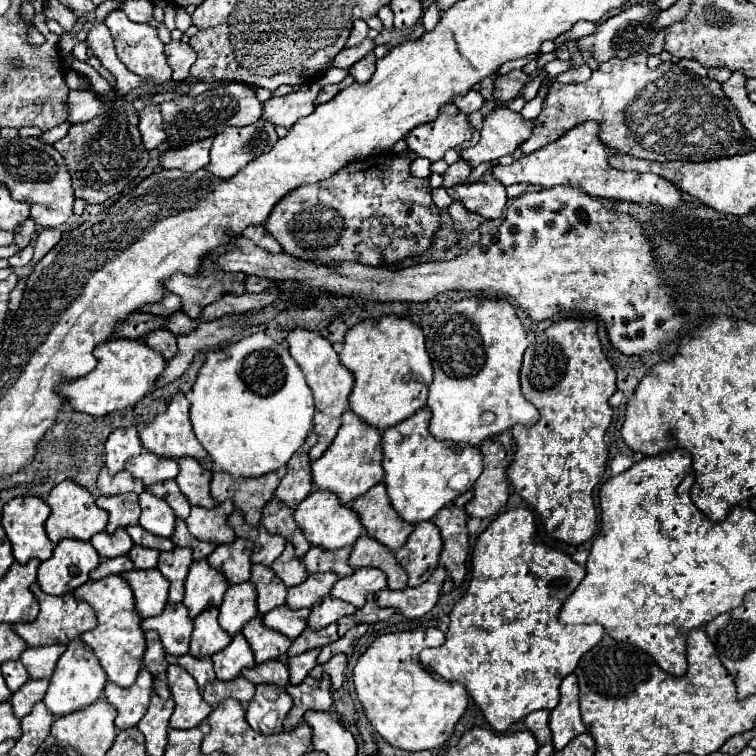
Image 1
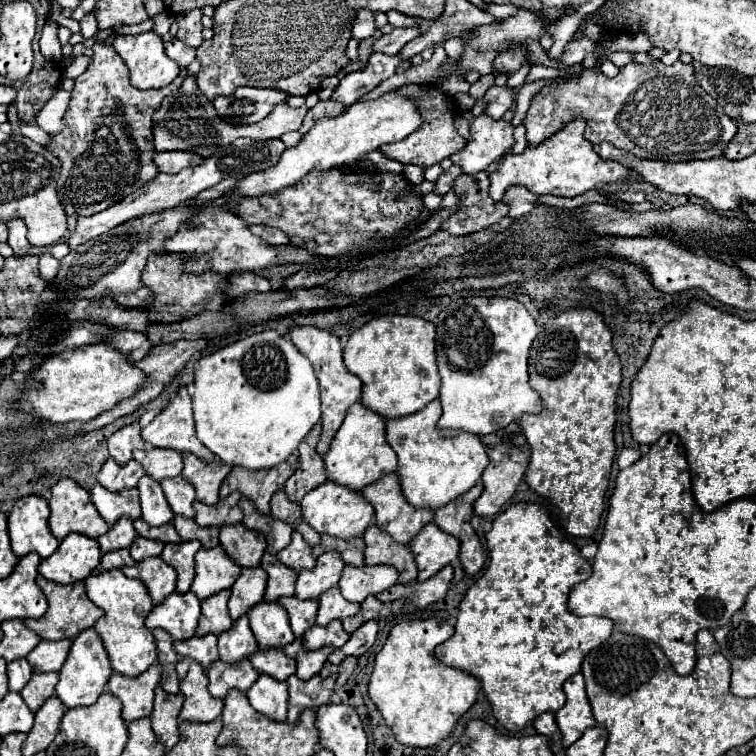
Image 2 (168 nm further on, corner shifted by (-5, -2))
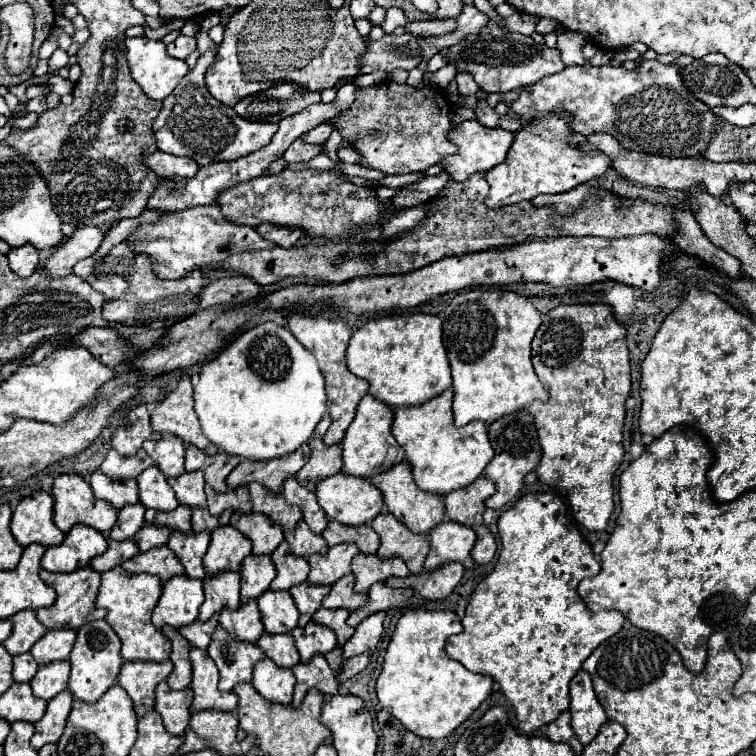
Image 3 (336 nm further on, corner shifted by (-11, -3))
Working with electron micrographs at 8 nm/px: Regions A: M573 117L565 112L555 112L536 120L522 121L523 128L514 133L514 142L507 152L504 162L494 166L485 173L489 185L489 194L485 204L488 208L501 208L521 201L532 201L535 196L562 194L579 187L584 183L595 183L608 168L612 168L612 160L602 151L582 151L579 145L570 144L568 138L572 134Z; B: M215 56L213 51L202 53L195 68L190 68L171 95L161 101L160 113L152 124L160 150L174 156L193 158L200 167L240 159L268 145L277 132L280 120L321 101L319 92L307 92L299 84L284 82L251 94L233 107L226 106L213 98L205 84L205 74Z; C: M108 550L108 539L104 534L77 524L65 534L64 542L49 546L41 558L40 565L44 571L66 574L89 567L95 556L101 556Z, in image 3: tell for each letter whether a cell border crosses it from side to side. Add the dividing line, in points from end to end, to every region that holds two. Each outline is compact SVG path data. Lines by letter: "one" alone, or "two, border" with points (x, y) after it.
A: one
B: two, border (233, 107), (232, 109), (238, 115), (250, 121), (275, 122), (277, 124)
C: one

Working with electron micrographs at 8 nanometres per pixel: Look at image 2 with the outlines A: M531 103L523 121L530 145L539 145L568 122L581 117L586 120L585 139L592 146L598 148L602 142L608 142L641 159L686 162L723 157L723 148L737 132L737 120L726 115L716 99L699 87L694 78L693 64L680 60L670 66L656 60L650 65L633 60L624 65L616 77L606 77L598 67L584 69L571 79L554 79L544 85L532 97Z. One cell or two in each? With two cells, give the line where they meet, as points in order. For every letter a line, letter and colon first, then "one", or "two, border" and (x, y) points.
A: one

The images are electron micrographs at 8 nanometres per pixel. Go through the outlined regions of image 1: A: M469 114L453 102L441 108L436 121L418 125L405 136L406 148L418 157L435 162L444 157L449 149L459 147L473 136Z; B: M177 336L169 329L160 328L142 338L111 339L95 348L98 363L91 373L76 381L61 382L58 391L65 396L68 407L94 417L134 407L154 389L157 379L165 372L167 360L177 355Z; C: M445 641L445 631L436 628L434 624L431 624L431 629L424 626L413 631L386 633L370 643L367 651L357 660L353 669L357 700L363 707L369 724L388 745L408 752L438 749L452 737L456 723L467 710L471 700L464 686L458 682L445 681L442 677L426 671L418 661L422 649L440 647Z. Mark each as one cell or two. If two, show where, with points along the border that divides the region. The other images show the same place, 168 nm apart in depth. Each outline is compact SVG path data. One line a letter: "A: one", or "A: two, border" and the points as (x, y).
A: one
B: two, border (141, 340), (155, 348), (166, 360)
C: one

